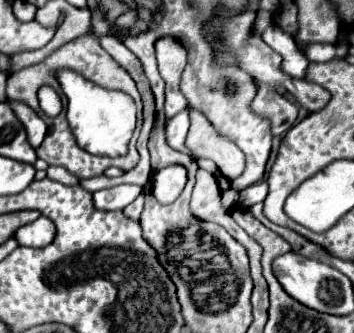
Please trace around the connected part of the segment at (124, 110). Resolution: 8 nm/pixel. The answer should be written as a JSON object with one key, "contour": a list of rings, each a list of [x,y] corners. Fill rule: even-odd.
{"contour":[[[62,70],[56,78],[68,98],[68,124],[76,136],[78,146],[96,156],[124,156],[136,128],[136,104],[132,96],[120,90],[100,88],[72,70]]]}

